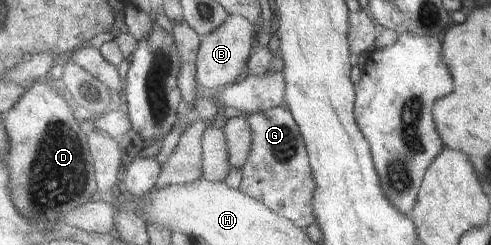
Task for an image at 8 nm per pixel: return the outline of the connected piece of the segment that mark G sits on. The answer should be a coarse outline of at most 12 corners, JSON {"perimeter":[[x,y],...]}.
{"perimeter":[[293,113],[250,114],[239,189],[298,228],[316,180]]}

